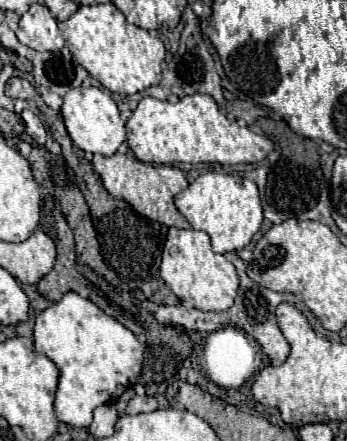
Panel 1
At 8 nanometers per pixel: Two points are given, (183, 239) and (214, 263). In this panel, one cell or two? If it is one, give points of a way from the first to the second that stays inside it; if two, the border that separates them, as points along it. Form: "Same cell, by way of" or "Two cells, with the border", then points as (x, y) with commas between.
Same cell, by way of (204, 259)

